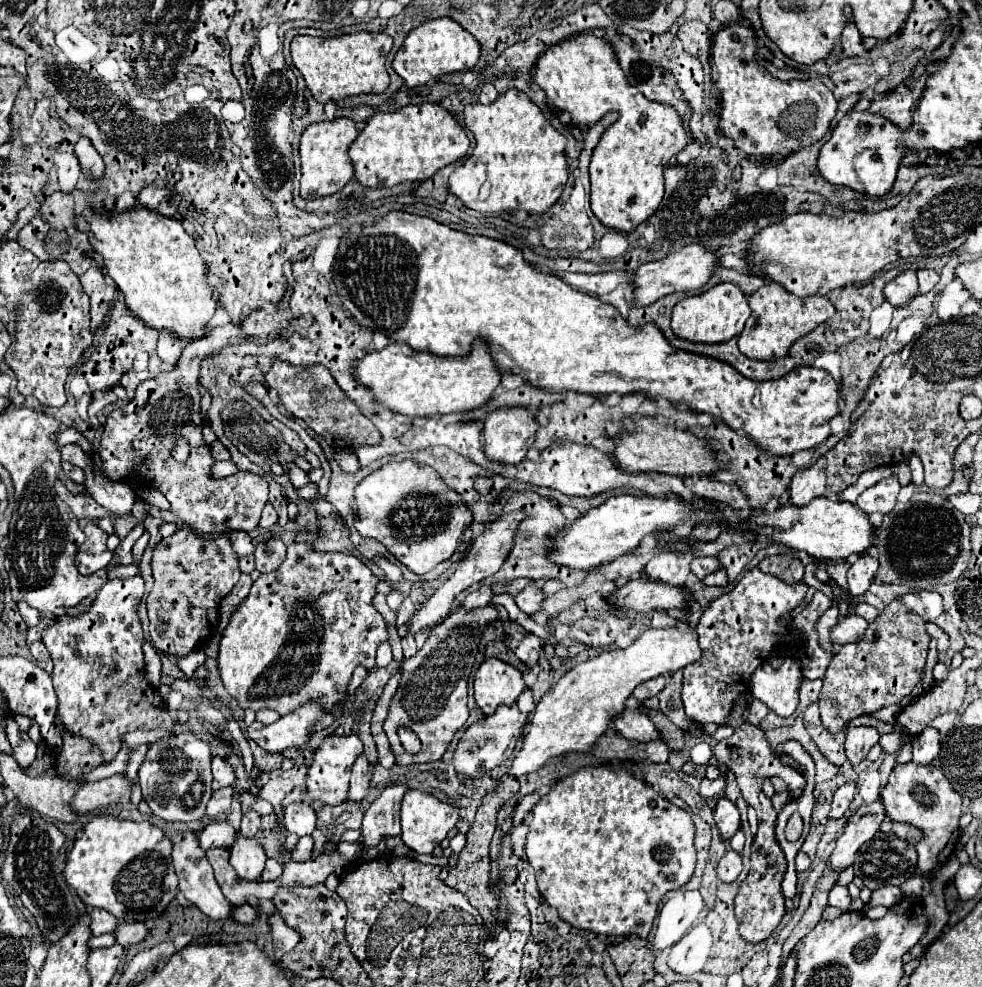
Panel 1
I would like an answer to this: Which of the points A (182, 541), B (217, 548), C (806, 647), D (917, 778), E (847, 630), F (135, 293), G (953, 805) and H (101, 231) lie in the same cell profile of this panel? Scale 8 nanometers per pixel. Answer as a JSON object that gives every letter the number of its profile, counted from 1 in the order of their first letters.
{"A":1,"B":1,"C":2,"D":3,"E":4,"F":5,"G":3,"H":5}

